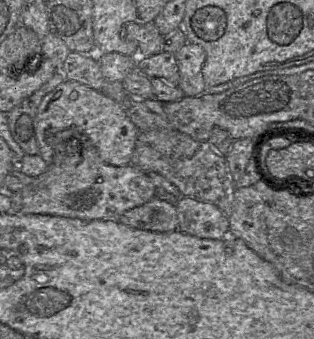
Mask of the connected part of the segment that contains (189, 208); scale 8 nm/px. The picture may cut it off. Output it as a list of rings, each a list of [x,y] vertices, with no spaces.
[[[181,196],[176,204],[178,230],[199,238],[229,235],[229,218],[216,205]]]

